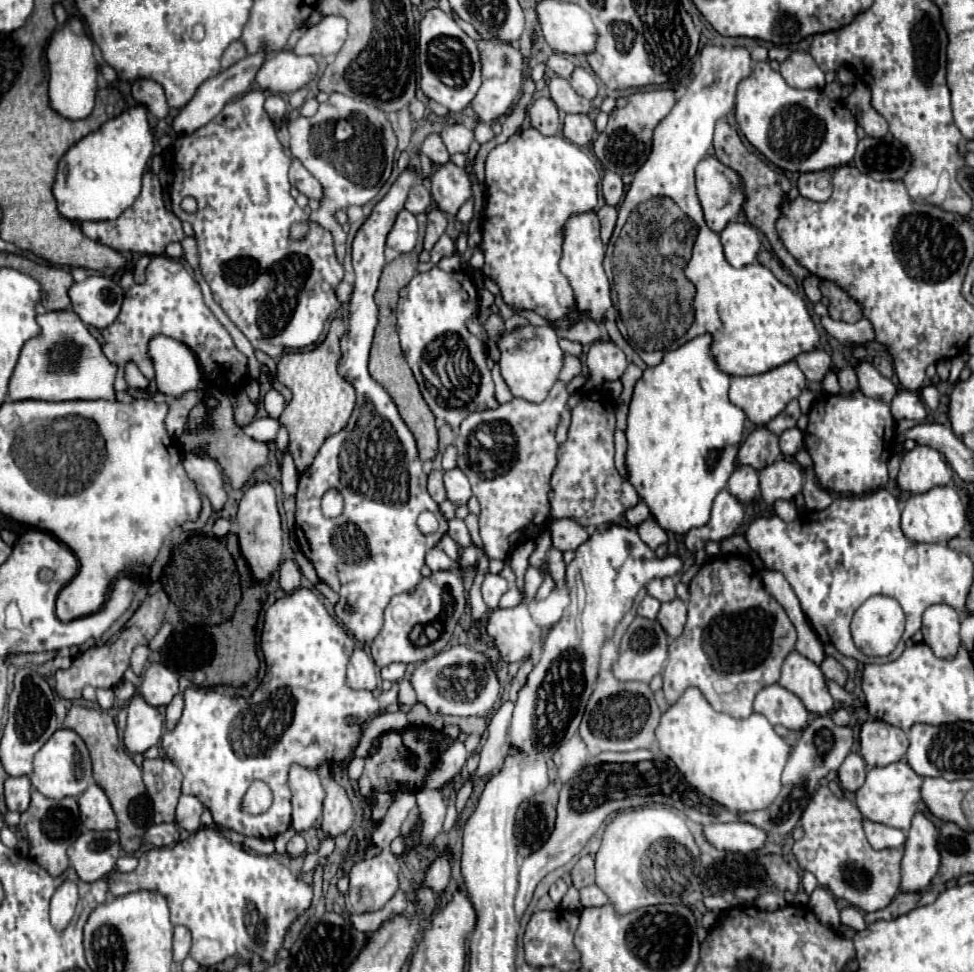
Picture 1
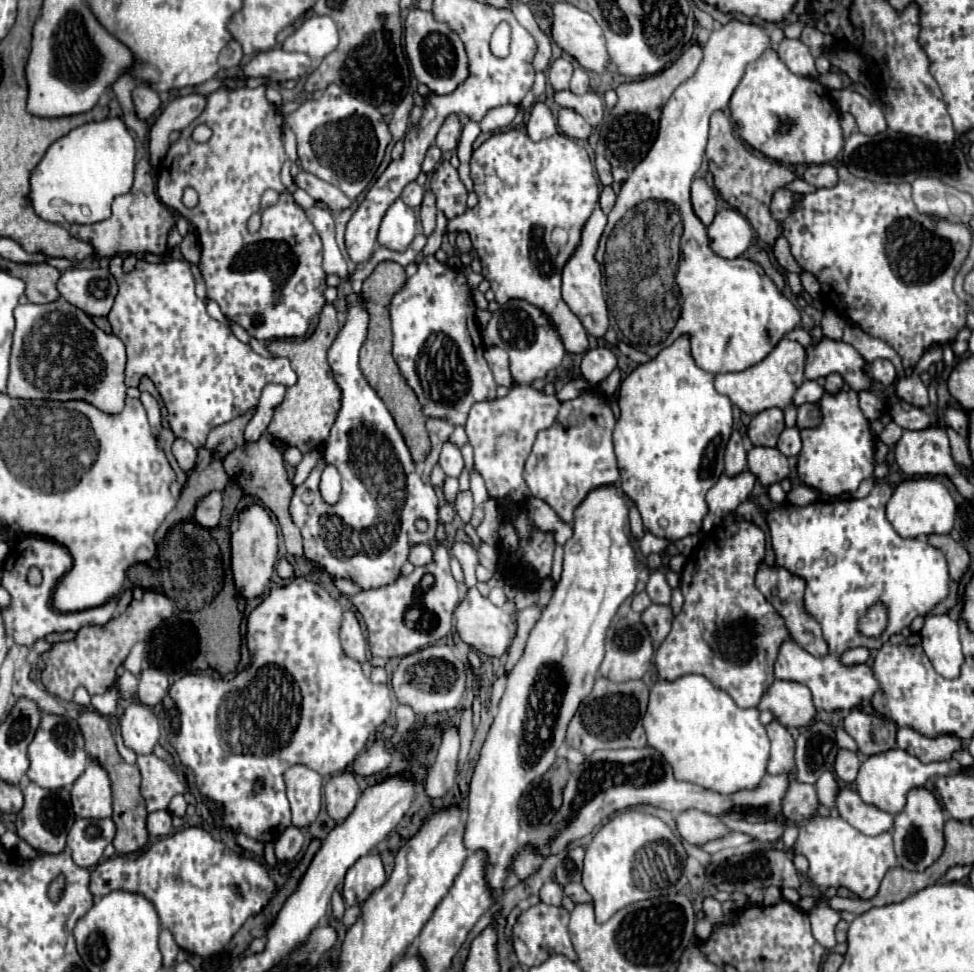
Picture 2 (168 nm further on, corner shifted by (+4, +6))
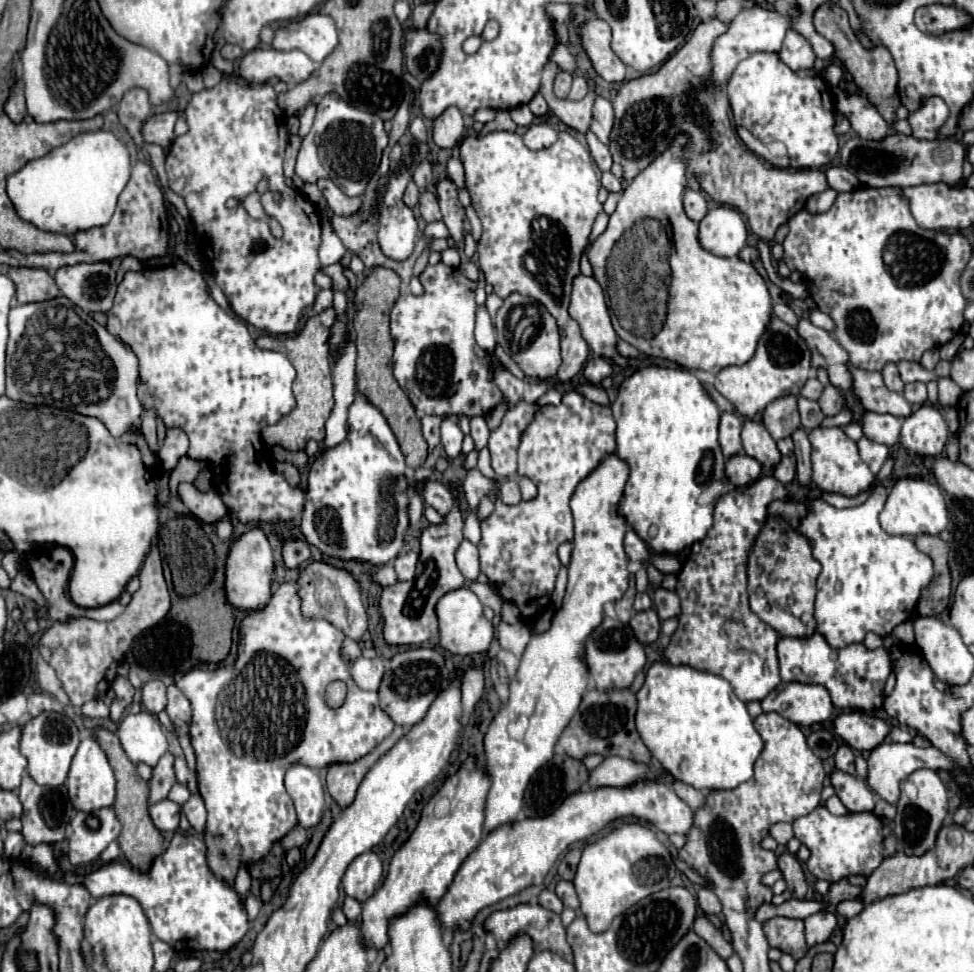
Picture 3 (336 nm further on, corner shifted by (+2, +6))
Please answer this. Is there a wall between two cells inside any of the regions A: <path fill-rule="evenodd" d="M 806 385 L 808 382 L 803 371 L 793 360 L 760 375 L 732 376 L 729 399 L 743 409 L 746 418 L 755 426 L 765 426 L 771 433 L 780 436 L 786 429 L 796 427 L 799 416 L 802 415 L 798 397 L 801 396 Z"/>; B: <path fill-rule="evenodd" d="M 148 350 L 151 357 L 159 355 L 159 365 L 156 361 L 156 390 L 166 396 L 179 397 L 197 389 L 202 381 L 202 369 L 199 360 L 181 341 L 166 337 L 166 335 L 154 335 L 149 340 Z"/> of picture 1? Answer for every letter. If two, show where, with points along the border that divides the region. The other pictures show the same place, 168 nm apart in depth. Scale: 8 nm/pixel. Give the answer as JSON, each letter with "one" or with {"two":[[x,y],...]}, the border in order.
{"A":{"two":[[797,399],[793,398],[764,425]]},"B":"one"}

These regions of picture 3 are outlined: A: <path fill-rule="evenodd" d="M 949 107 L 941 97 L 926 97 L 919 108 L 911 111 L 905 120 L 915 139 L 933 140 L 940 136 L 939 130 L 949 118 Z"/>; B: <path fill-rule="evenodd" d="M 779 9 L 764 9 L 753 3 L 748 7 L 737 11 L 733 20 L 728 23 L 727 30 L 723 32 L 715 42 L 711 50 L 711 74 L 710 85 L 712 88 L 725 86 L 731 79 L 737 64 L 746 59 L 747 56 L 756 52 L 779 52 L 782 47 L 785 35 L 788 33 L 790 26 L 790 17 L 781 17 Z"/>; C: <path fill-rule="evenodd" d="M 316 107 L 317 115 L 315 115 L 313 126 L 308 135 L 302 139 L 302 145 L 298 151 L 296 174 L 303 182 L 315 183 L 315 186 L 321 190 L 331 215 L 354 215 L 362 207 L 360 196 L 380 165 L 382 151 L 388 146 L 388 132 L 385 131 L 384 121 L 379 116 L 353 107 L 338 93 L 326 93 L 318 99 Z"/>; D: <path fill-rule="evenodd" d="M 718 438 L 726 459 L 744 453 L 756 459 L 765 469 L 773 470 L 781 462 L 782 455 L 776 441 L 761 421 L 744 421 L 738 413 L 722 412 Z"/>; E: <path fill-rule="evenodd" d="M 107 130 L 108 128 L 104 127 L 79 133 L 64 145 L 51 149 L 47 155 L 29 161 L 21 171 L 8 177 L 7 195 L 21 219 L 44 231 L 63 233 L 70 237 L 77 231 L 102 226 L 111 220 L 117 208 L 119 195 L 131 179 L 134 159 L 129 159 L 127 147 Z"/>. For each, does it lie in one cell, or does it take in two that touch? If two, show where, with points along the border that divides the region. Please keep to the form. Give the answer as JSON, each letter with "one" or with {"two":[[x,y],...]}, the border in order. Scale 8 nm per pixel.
{"A":"one","B":"one","C":{"two":[[314,182],[322,177],[330,178],[348,196],[359,196]]},"D":{"two":[[744,421],[740,431],[743,452]]},"E":"one"}

